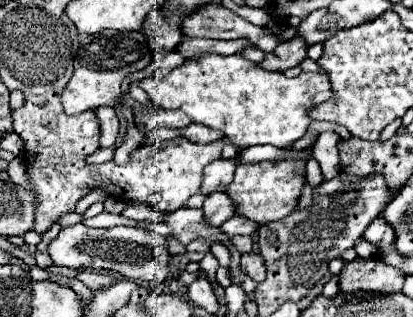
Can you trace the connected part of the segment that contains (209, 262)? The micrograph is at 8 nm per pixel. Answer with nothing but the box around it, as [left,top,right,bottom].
[199,251,219,280]

